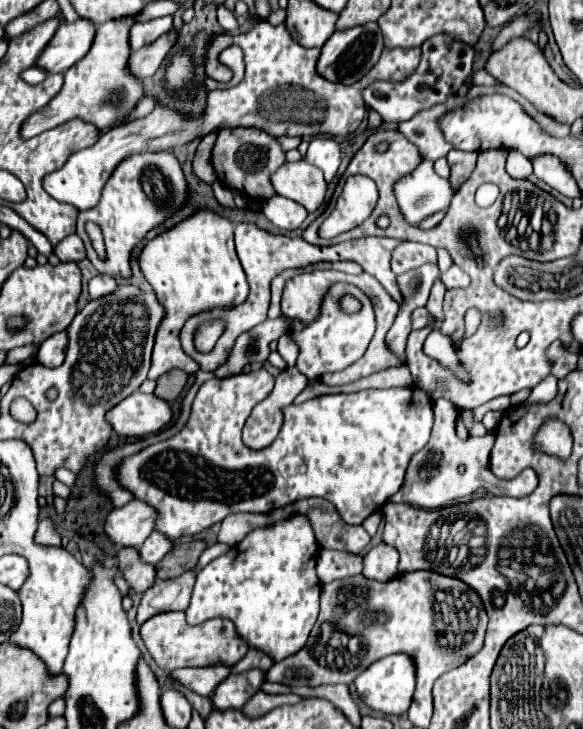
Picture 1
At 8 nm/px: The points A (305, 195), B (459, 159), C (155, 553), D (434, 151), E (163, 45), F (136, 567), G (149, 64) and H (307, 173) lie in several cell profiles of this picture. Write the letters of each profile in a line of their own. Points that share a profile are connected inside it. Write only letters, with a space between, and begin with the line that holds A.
A H
B
C
D
E G
F

